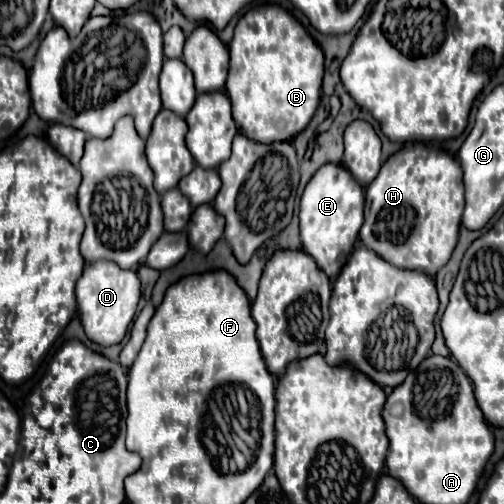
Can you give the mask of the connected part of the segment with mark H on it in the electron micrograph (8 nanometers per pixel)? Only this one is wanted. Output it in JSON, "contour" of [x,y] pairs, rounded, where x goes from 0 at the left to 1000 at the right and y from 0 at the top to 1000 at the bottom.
{"contour":[[[825,286],[821,294],[802,294],[778,306],[758,325],[750,353],[742,353],[742,361],[734,361],[734,369],[726,373],[726,413],[722,413],[722,444],[714,452],[714,476],[726,492],[742,496],[750,508],[758,508],[786,532],[829,536],[849,548],[865,548],[865,540],[889,520],[909,480],[917,417],[921,417],[921,369],[909,313],[873,294]]]}

